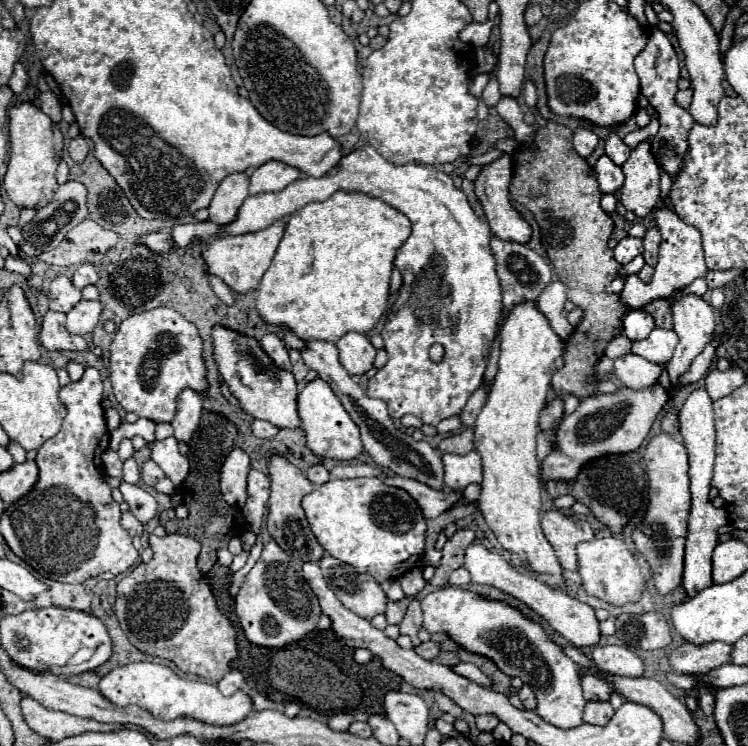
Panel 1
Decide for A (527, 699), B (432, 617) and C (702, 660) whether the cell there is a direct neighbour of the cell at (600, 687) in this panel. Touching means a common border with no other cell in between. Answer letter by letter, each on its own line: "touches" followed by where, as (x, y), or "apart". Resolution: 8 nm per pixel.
A: apart
B: touches (582, 689)
C: apart

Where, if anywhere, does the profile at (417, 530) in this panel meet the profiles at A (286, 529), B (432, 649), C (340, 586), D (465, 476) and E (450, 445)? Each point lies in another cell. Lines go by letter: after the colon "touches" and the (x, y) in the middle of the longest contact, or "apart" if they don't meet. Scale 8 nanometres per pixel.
A: touches (307, 520)
B: apart
C: touches (353, 567)
D: apart
E: apart

